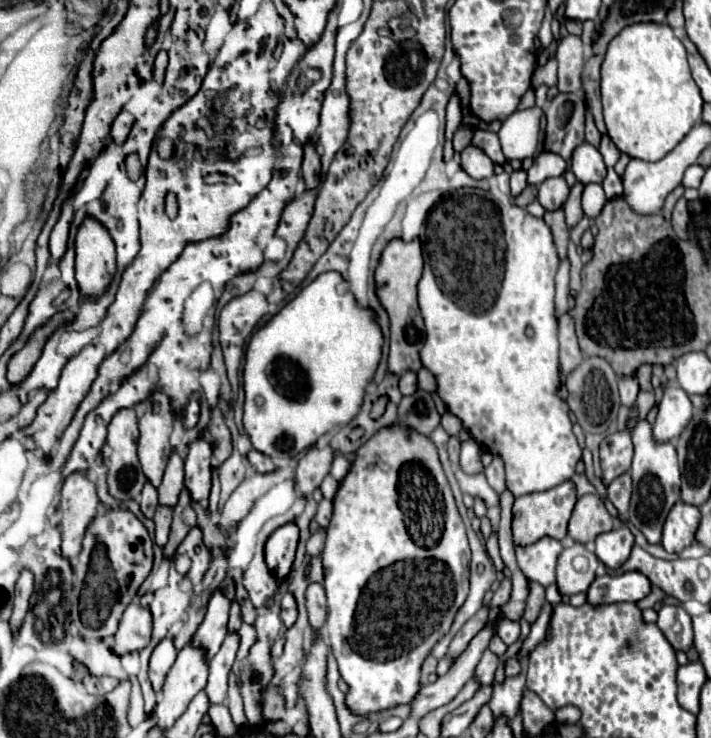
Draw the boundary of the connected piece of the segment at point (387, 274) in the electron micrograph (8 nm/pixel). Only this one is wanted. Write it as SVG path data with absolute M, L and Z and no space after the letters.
M394 239L388 243L380 257L380 265L376 269L376 285L378 285L378 297L384 309L390 315L390 357L388 357L388 369L392 373L404 373L404 371L418 371L422 367L420 361L420 349L424 343L424 321L418 309L416 301L416 285L422 275L422 247L420 241L404 243L402 239Z

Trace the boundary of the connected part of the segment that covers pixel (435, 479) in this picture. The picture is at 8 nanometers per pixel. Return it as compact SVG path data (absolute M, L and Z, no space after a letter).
M390 425L382 427L378 433L374 433L364 445L358 447L356 459L348 471L348 475L340 481L338 493L334 497L334 513L332 521L326 533L326 545L322 551L322 565L324 565L324 589L328 597L328 633L330 633L330 645L332 653L338 661L340 675L348 685L346 693L346 707L360 717L366 717L376 711L384 709L394 709L402 703L410 703L418 691L420 691L420 669L424 659L430 655L432 647L450 631L450 625L454 621L456 611L464 603L464 597L468 595L468 561L470 561L470 549L468 549L468 539L466 539L466 529L462 525L460 513L456 509L450 485L446 481L446 475L442 471L440 459L436 445L430 441L430 437L406 429L400 425Z

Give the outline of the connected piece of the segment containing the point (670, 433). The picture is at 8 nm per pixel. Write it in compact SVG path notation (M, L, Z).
M668 385L664 389L664 397L658 403L656 421L652 425L652 437L656 443L666 443L684 431L688 421L692 419L692 403L684 389L676 385Z

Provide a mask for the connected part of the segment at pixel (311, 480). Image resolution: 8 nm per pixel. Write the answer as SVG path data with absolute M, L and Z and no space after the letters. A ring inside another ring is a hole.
M330 447L324 449L308 449L298 463L298 469L294 473L294 487L298 493L308 497L314 489L320 487L322 479L330 473L334 459L334 451Z

